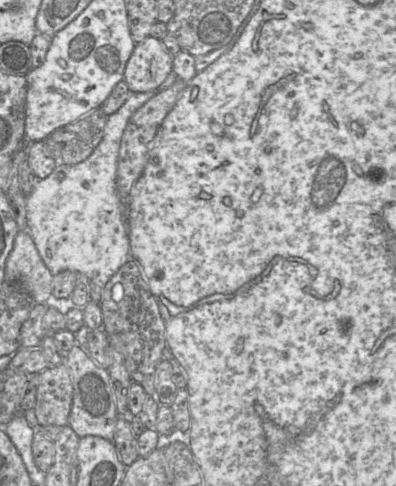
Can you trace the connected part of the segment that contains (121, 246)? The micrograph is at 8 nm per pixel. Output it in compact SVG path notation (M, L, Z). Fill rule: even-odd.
M175 73L150 92L131 92L125 103L108 116L103 138L93 153L76 165L57 165L45 179L37 180L31 194L26 197L27 232L31 235L38 253L52 275L70 270L88 277L103 288L116 272L132 257L128 237L128 206L119 197L116 187L116 171L121 138L131 116L158 92L177 80Z

